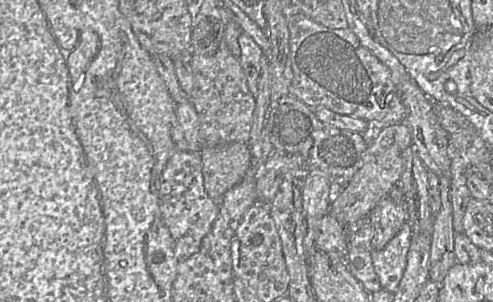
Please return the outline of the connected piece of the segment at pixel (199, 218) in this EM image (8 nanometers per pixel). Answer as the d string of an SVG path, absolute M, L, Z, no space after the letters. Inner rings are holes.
M200 150L173 151L159 180L158 198L163 221L174 241L178 261L197 253L218 216L220 205L213 201L205 190Z

